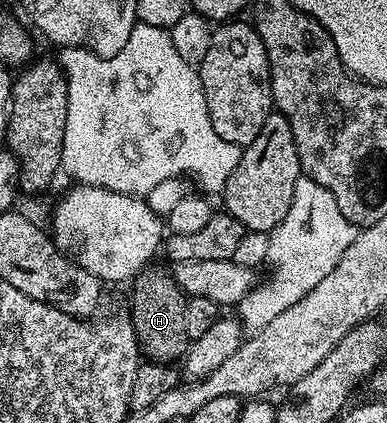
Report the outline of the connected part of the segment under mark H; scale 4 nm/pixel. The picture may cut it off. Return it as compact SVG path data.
M147 266L143 268L133 280L135 289L131 292L131 317L129 323L135 330L135 338L141 349L142 355L152 364L170 364L182 361L187 355L189 341L185 334L185 310L188 297L182 288L175 283L170 271L162 272L159 268Z

